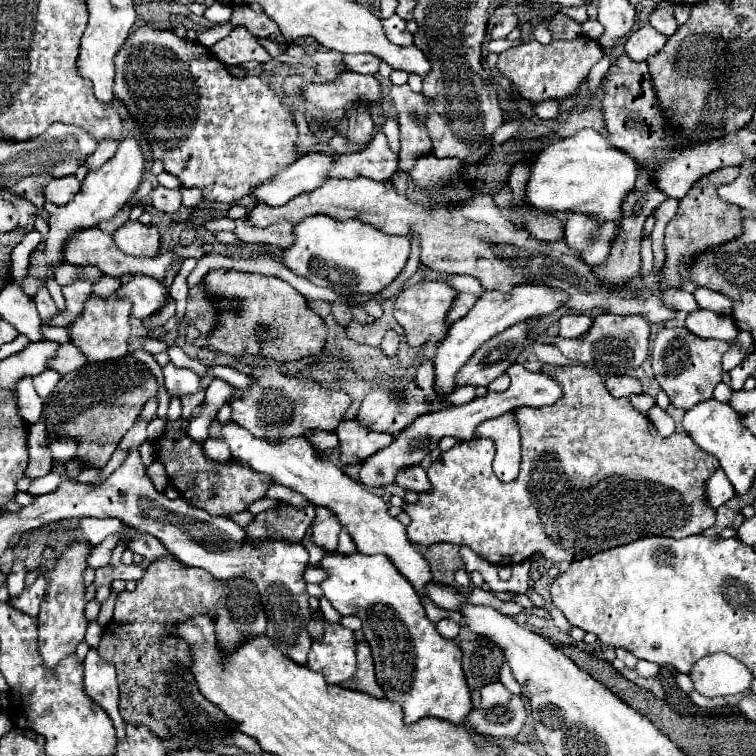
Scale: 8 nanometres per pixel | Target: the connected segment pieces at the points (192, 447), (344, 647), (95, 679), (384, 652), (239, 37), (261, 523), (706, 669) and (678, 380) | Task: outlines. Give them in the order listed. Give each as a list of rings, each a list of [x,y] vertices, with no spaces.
[[[167,428],[161,432],[161,436],[155,440],[155,458],[165,466],[171,486],[177,488],[181,496],[195,508],[201,508],[211,516],[231,518],[237,512],[245,512],[255,500],[265,498],[267,488],[275,482],[271,476],[251,470],[247,462],[209,460],[203,454],[203,444],[195,442],[185,430]]]
[[[325,622],[325,636],[321,642],[313,642],[307,666],[321,672],[329,684],[341,684],[355,674],[355,644],[351,630]]]
[[[91,648],[83,660],[85,666],[85,692],[91,696],[93,702],[97,702],[113,720],[117,738],[123,740],[123,718],[119,716],[119,688],[117,688],[117,676],[115,666],[105,662],[95,648]]]
[[[327,552],[321,560],[321,568],[329,572],[321,588],[333,608],[341,616],[361,618],[363,634],[375,662],[375,678],[385,698],[401,704],[405,724],[415,724],[425,716],[461,724],[473,708],[469,686],[461,670],[461,650],[453,640],[439,636],[419,596],[415,596],[411,584],[395,572],[391,560],[387,560],[387,556],[363,556],[361,552],[351,556]]]
[[[235,28],[229,36],[219,40],[213,48],[215,56],[227,66],[239,66],[245,62],[271,62],[269,52],[257,42],[257,38],[247,28]]]
[[[285,502],[281,506],[257,514],[253,522],[244,530],[249,538],[258,540],[285,539],[285,540],[303,540],[303,534],[307,532],[309,524],[313,522],[315,516],[315,506],[309,508],[295,508]]]
[[[713,654],[703,660],[697,660],[689,676],[693,686],[703,696],[729,696],[749,692],[753,680],[751,672],[733,656]]]
[[[661,328],[651,354],[651,366],[663,392],[679,410],[691,410],[695,404],[713,398],[715,386],[721,382],[721,356],[729,344],[723,340],[703,340],[685,328]]]

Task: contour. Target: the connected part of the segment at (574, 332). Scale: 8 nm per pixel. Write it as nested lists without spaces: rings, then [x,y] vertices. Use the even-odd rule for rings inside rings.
[[[567,314],[561,318],[561,328],[559,336],[561,338],[581,338],[589,328],[593,320],[585,314]]]

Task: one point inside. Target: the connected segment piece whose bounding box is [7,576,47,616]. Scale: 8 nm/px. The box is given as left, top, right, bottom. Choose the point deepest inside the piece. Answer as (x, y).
(28, 601)

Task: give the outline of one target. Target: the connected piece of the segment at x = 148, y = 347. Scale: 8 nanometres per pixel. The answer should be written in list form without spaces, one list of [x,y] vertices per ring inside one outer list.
[[[145,338],[145,340],[143,340],[143,350],[155,356],[155,354],[159,354],[159,352],[165,352],[165,350],[167,350],[167,344],[161,342],[161,340],[155,340],[155,338]]]

